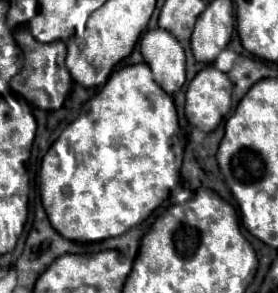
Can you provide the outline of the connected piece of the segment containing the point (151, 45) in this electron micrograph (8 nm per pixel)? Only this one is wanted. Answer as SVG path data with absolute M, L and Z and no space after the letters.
M146 31L140 41L144 61L152 69L154 81L168 93L174 95L186 81L186 57L178 39L164 31Z

